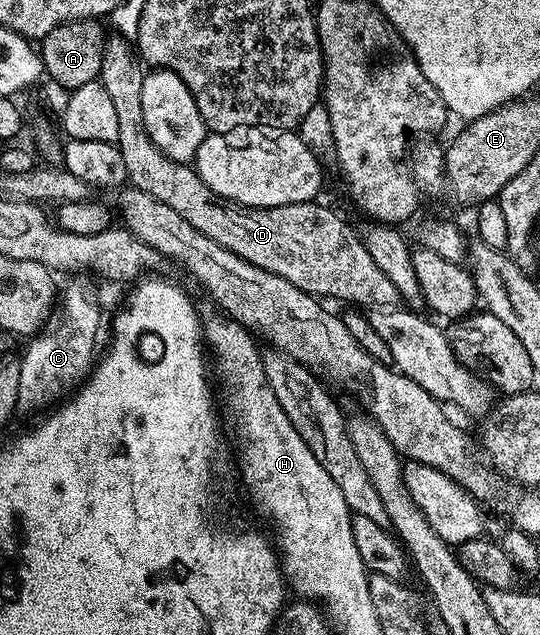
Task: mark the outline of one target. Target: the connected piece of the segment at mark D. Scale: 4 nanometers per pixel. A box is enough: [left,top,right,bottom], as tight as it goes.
[100,33,399,309]

